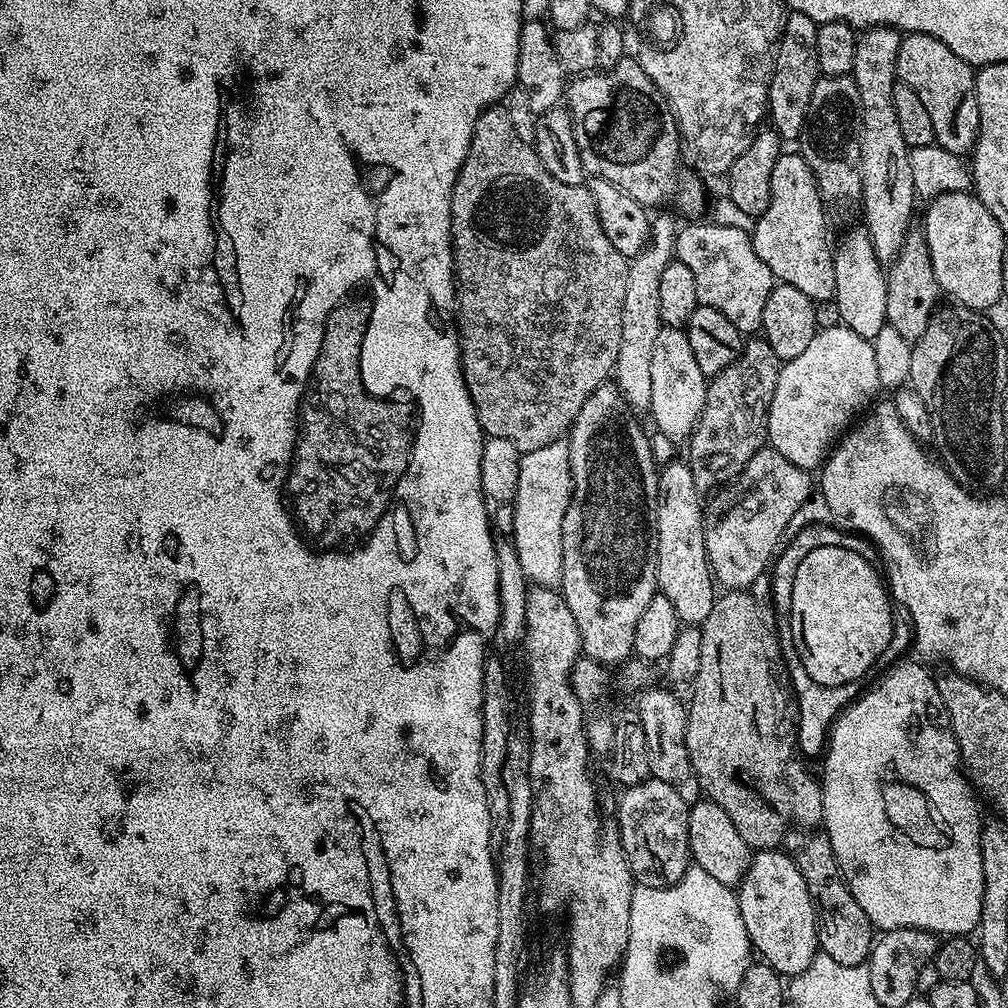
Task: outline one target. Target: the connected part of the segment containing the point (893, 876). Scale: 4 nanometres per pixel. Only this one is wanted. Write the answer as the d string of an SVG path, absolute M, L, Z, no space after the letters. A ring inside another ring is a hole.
M897 663L873 686L865 691L855 702L848 705L832 725L830 739L826 745L824 760L824 823L823 831L830 838L830 846L834 846L834 858L838 858L840 872L844 875L850 894L854 894L854 902L862 906L866 918L870 918L873 929L881 933L899 928L917 928L926 930L940 938L949 936L968 936L975 933L976 925L982 914L982 846L980 845L980 808L976 805L977 793L970 783L960 762L958 742L954 738L954 730L950 726L950 718L946 706L942 702L942 694L938 694L936 676L928 673L920 664Z

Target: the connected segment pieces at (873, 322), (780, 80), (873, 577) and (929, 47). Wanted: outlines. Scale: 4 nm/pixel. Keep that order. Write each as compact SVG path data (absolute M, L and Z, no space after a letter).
M862 226L852 228L844 237L840 244L834 248L834 286L836 295L834 297L838 306L838 314L843 327L854 330L867 340L873 340L882 330L886 323L886 294L888 293L888 277L885 265L874 254L874 246L870 242L867 230Z
M794 11L787 13L784 30L780 34L780 42L775 49L776 70L772 74L772 81L768 84L768 111L767 119L772 119L771 127L780 135L781 141L799 141L800 132L804 129L804 119L810 106L810 94L814 94L814 86L822 73L818 66L818 26L806 14Z
M841 544L822 546L802 561L792 583L792 641L806 674L822 686L842 686L863 681L863 676L876 664L879 656L888 651L892 640L892 604L889 589L880 581L874 565L863 552L846 550Z
M921 32L905 35L898 46L896 75L899 83L910 86L930 113L934 125L934 138L939 148L950 150L950 154L967 157L976 147L980 133L980 115L976 97L976 72L950 46L938 42L938 38Z

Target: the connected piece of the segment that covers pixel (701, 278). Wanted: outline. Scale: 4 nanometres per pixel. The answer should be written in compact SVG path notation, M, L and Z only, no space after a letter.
M713 222L688 224L685 228L683 225L676 233L674 256L690 266L701 304L718 310L718 314L726 314L741 334L761 331L762 314L766 310L766 298L770 298L774 287L774 277L770 266L754 254L749 233Z

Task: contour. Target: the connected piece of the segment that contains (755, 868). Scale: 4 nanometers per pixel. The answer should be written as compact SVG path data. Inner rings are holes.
M760 850L751 857L748 873L740 879L738 897L742 920L746 926L748 943L760 951L759 959L780 973L781 977L798 978L802 970L806 970L818 959L816 942L816 911L810 898L810 890L806 890L806 882L802 874L798 874L798 866L783 850Z

